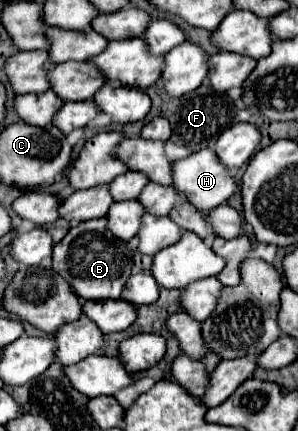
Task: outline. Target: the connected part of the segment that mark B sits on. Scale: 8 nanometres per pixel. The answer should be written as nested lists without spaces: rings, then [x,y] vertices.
[[[106,217],[82,221],[54,245],[54,271],[58,271],[82,299],[118,299],[128,277],[132,275],[138,239],[122,241],[106,229],[106,223]]]

